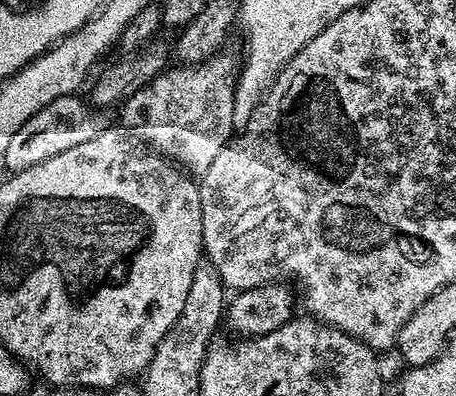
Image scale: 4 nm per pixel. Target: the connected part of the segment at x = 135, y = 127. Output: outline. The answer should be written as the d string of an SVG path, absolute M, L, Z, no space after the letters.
M221 51L207 62L197 66L176 66L164 70L153 82L149 82L139 92L126 100L121 112L121 126L128 136L138 144L160 153L163 157L175 162L184 170L195 175L205 173L219 151L227 145L234 134L234 91L239 71L234 57Z

